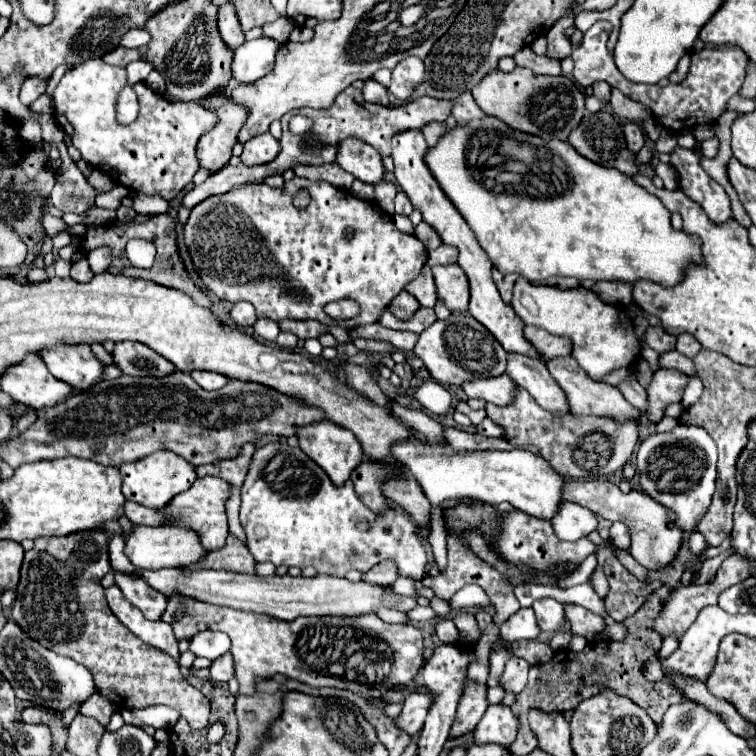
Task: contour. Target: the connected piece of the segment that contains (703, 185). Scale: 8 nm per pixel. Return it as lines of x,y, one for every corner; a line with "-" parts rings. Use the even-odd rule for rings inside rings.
678,146
670,154
670,158
670,164
678,172
680,190
690,200
698,202
712,222
720,224
734,216
726,190
702,170
702,166
698,164
698,156
692,150

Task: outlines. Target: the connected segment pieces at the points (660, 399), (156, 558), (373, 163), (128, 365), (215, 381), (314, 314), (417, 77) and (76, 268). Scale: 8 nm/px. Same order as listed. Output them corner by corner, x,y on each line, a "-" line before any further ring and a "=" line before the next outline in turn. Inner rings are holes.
660,368
658,372
654,372
652,384
648,388
648,418
652,422
658,422
662,418
662,412
670,402
682,400
688,380
690,376
680,370
=
132,526
130,534
122,532
124,538
124,554
136,564
140,570
156,570
156,568
176,568
198,562
204,556
204,548
192,530
184,528
168,528
168,526
=
356,138
340,144
340,152
336,152
336,164
368,184
376,184
384,178
382,156
376,152
376,148
362,144
362,140
=
116,342
112,352
114,364
128,376
166,376
174,364
140,342
=
194,370
190,376
192,376
192,378
196,380
196,384
200,384
204,390
220,390
220,388
228,382
228,378
226,378
224,374
204,372
204,370
=
294,176
284,182
282,188
268,184
246,184
232,192
202,200
192,208
184,226
186,250
192,258
194,270
200,282
220,300
226,302
250,302
256,308
258,318
274,322
282,320
318,320
324,324
338,324
346,330
356,326
378,322
382,310
398,296
408,282
412,282
428,260
426,248
416,236
408,236
394,226
390,214
386,214
376,202
362,200
350,190
334,188
324,180
304,180
-
300,190
308,190
308,208
296,208
292,204
-
352,230
352,236
346,232
-
352,298
360,304
360,314
350,320
334,320
324,312
324,306
332,300
=
404,58
392,70
392,82
388,90
398,100
408,100
412,92
420,86
422,78
424,78
424,62
420,58
=
86,258
74,262
72,268
70,268
70,278
76,280
76,282
88,282
88,280
92,280
92,276
94,276
94,274
92,274

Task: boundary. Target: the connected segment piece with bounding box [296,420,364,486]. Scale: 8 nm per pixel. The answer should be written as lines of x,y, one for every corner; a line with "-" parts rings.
320,422
320,424
310,424
310,426
304,426
304,428
298,428
296,432
298,440
300,440
300,448
330,476
332,482
336,482
338,486
342,486
348,478
350,478
350,472
356,470
356,466
360,466
362,458
364,458
364,452
362,452
362,446
360,442
356,440
356,436
334,424
334,422

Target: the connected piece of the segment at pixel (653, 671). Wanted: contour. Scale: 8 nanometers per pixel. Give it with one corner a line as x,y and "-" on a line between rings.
648,661
643,666
643,674
648,681
657,682
664,679
662,666
659,661

